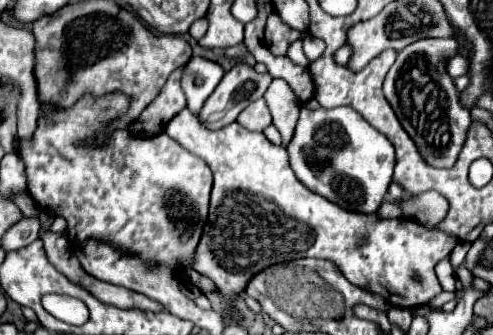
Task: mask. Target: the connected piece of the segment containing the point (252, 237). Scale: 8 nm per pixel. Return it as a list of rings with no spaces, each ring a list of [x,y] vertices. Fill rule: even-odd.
[[[186,107],[166,123],[166,133],[176,139],[186,151],[204,159],[214,173],[210,215],[194,257],[194,271],[210,277],[216,283],[218,291],[228,299],[236,299],[242,293],[242,287],[244,283],[248,283],[250,275],[256,275],[258,271],[274,263],[284,263],[298,257],[318,257],[332,261],[350,283],[370,293],[382,295],[388,305],[396,307],[412,309],[428,305],[428,301],[442,291],[434,267],[438,261],[448,257],[452,247],[458,243],[456,239],[428,229],[408,217],[378,221],[374,215],[356,215],[352,211],[342,211],[338,205],[308,191],[294,177],[284,147],[272,145],[264,137],[264,133],[248,131],[238,121],[212,131],[200,121],[198,113],[192,113]],[[412,275],[418,275],[418,281],[414,281]]]

